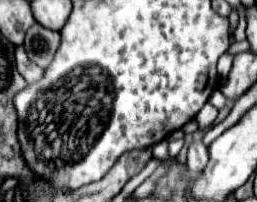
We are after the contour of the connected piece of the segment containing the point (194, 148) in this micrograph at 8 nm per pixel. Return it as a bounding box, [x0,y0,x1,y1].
[187,141,207,175]

